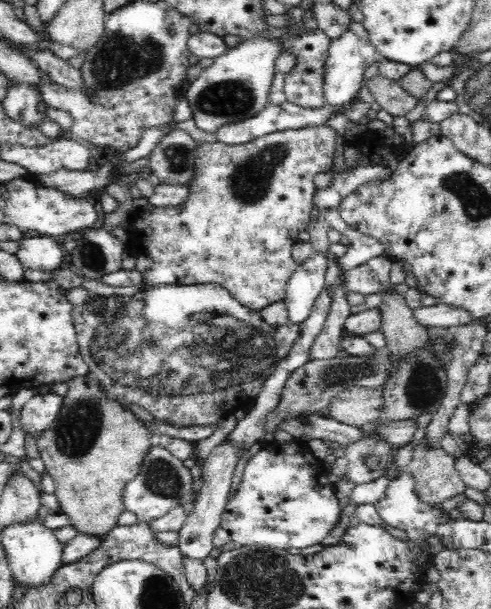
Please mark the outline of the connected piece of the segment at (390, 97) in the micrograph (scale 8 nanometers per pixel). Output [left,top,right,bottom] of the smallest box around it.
[367,74,419,117]

